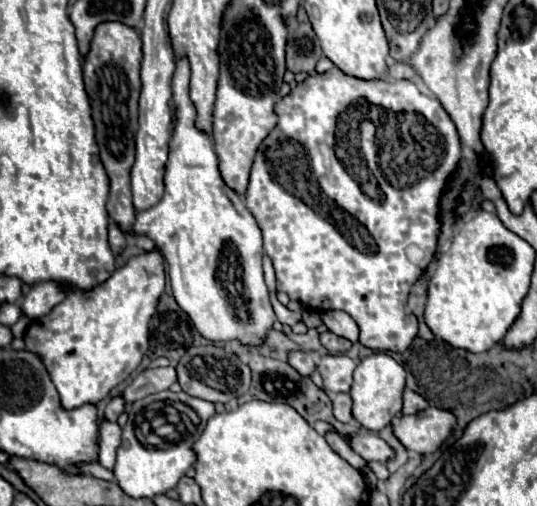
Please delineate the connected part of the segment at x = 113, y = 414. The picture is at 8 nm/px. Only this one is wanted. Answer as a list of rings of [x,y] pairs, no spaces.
[[[116,396],[116,398],[112,398],[112,400],[108,402],[108,406],[106,406],[106,410],[104,410],[104,416],[106,416],[108,420],[114,420],[114,422],[116,422],[116,418],[124,412],[124,406],[126,406],[126,400],[122,400],[122,396]]]

